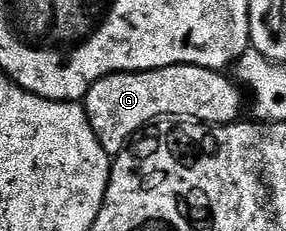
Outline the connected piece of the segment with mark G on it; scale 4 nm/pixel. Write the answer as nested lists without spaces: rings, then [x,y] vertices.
[[[168,65],[162,69],[148,69],[145,73],[111,73],[94,81],[85,90],[85,115],[99,143],[107,151],[120,150],[124,146],[121,144],[136,129],[143,128],[156,117],[181,117],[177,119],[227,125],[242,116],[243,93],[225,75],[224,72],[204,69],[198,65]]]

